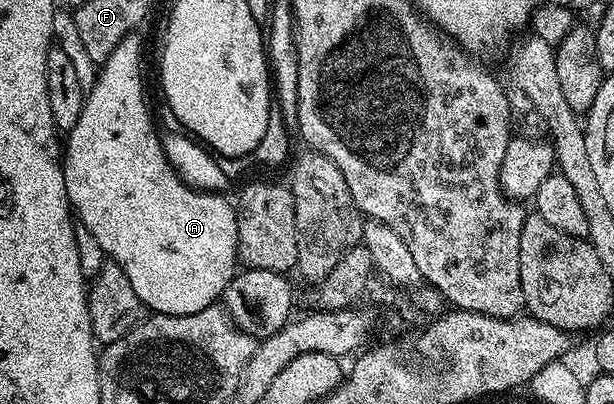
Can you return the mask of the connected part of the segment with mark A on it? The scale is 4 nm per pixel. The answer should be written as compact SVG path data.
M132 33L120 41L117 49L109 53L109 57L99 67L99 75L91 91L86 92L81 109L81 117L77 117L77 125L73 125L71 131L65 135L65 154L63 155L63 176L65 177L65 189L67 199L71 202L74 214L78 222L89 233L93 233L98 241L104 256L110 262L121 265L125 269L125 277L129 277L129 285L133 285L137 297L141 297L144 308L148 312L160 315L188 315L197 313L206 307L216 306L220 302L225 288L231 284L237 274L237 260L239 258L239 242L237 241L237 221L235 220L235 207L227 204L222 194L200 193L196 188L183 182L178 171L167 160L167 153L163 150L163 140L160 132L155 131L155 123L151 120L151 111L147 108L147 99L143 96L143 59L139 54L143 51L143 43L138 34Z

